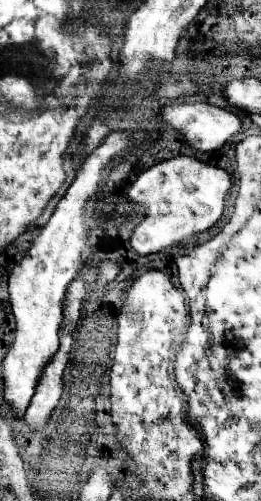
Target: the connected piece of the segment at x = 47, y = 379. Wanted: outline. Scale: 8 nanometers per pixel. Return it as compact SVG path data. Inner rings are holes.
M61 336L59 350L53 354L53 358L47 362L47 366L41 372L41 382L37 382L37 394L33 394L31 404L25 412L27 422L33 428L41 428L59 402L63 390L61 376L69 362L69 350L71 350L71 336Z

